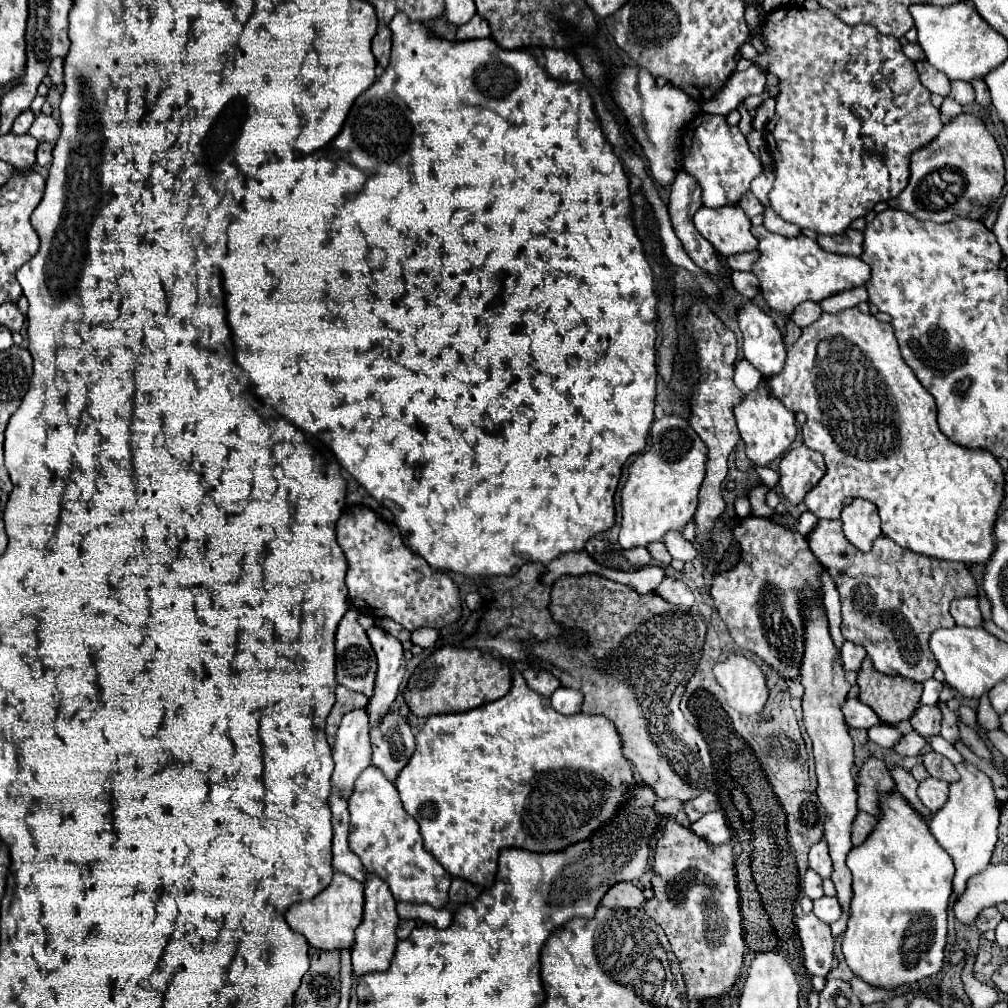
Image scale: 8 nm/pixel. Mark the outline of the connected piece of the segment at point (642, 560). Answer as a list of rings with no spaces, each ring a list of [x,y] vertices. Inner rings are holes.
[[[637,547],[629,550],[623,550],[622,555],[628,562],[635,566],[645,566],[650,560],[651,556],[645,547]]]

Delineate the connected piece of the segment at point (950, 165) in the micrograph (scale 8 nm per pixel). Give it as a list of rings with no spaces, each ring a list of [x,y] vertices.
[[[972,114],[956,116],[934,142],[916,150],[912,154],[910,172],[912,176],[906,190],[888,204],[924,222],[946,224],[958,216],[982,220],[990,202],[1000,196],[1004,186],[1002,152],[982,120]]]

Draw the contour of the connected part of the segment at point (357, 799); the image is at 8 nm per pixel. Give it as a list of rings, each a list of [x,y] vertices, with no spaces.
[[[368,766],[358,776],[352,796],[348,798],[348,808],[352,814],[350,850],[362,860],[364,868],[370,874],[378,874],[382,880],[386,880],[398,902],[444,908],[448,904],[452,876],[430,852],[426,852],[418,822],[404,810],[396,786],[384,778],[376,766]]]

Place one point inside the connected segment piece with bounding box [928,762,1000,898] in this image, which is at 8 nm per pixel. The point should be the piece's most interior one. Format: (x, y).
(965, 826)

